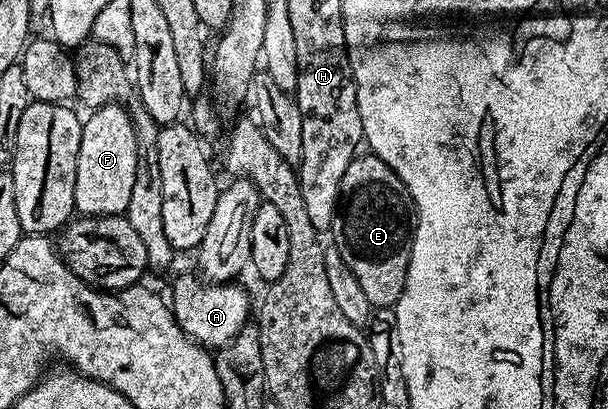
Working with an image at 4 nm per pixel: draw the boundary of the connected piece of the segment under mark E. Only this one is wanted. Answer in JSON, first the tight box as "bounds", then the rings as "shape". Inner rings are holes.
{"bounds":[338,154,414,308],"shape":[[[357,154],[342,176],[339,210],[342,217],[344,213],[344,232],[338,243],[346,265],[362,285],[373,308],[395,308],[406,285],[414,230],[414,207],[404,182],[377,155]]]}

